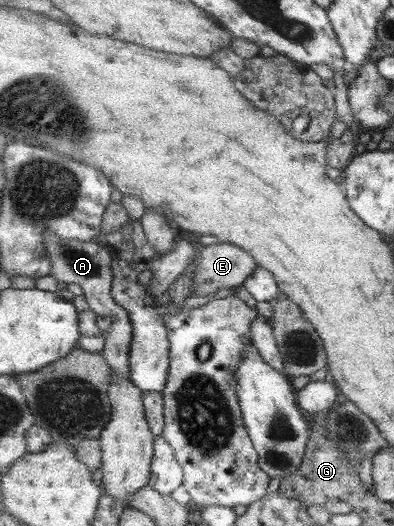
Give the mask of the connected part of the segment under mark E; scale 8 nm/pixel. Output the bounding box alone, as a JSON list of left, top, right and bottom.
[186,242,257,296]

